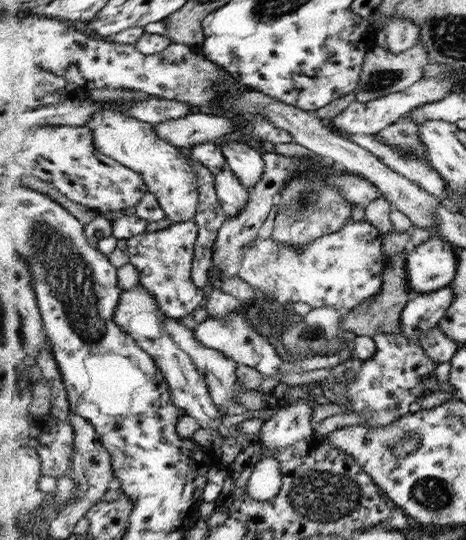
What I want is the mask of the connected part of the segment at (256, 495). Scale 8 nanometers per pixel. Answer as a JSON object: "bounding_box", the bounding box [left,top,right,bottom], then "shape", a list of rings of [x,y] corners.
{"bounding_box":[249,456,283,500],"shape":[[[264,456],[255,463],[252,468],[254,470],[253,476],[249,481],[249,494],[255,500],[269,500],[276,497],[283,484],[283,476],[281,473],[281,463],[274,456]]]}

